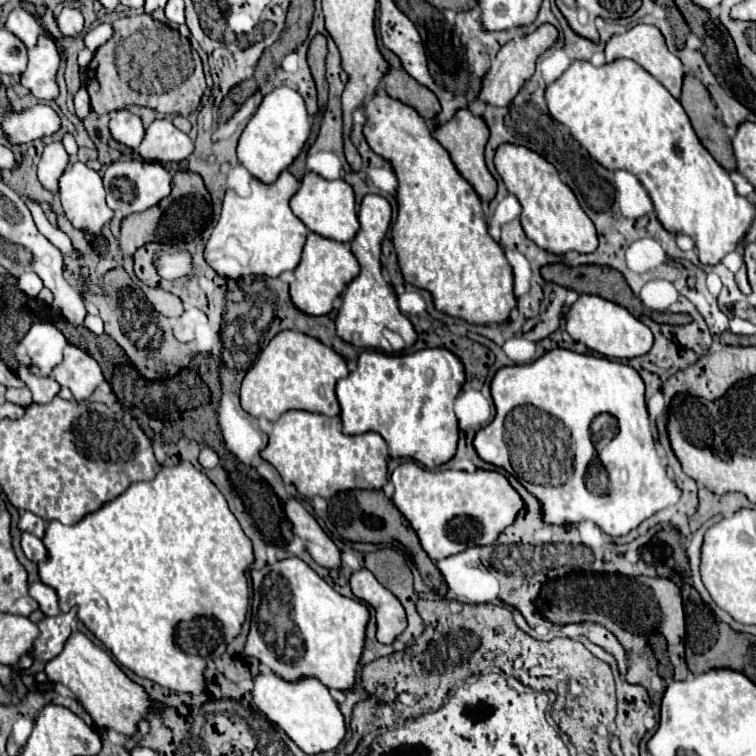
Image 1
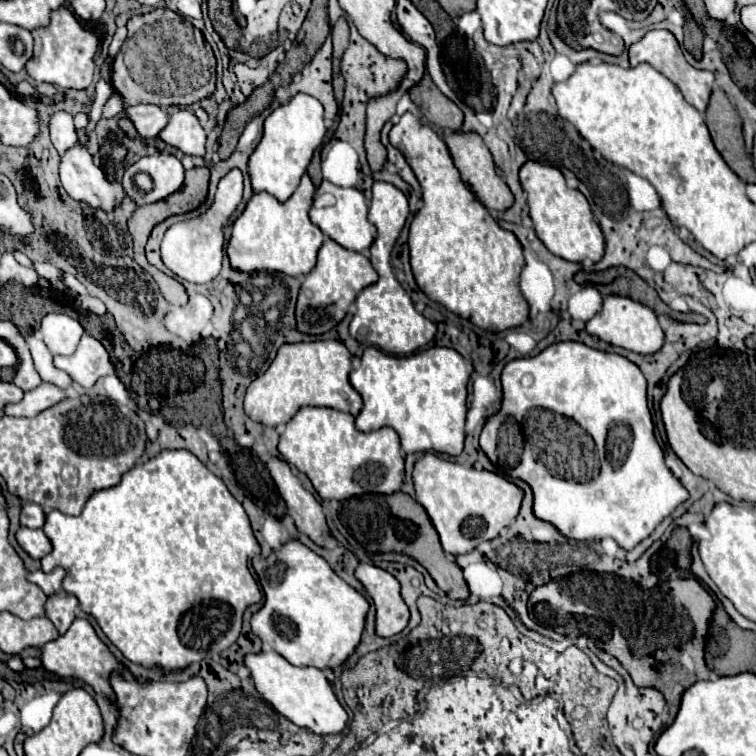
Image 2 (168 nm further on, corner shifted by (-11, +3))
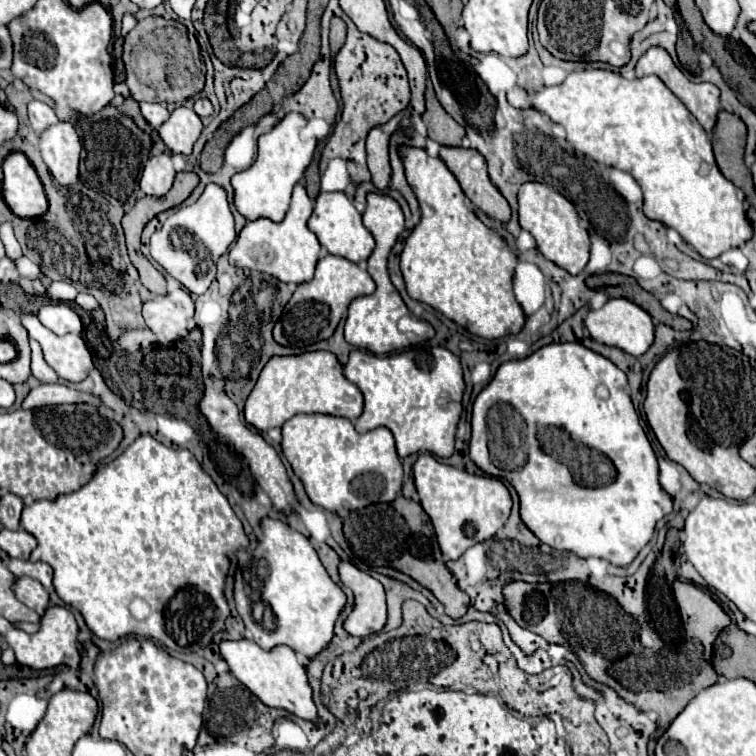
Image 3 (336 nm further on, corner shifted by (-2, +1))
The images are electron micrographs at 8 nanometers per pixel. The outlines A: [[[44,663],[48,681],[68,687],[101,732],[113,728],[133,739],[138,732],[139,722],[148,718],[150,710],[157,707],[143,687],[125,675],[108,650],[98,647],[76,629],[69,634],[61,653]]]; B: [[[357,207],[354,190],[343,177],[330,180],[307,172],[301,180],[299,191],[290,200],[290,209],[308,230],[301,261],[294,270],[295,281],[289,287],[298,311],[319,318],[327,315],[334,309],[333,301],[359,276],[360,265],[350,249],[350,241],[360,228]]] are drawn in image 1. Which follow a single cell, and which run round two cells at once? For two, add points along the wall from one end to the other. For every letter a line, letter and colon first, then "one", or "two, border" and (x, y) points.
A: one
B: two, border (308, 232), (316, 232), (326, 238), (349, 244)

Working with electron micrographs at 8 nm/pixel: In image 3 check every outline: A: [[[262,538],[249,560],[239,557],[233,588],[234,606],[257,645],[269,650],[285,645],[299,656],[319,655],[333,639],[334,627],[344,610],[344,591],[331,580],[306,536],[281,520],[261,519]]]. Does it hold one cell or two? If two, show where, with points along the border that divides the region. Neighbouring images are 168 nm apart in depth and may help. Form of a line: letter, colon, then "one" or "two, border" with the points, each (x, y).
A: one

